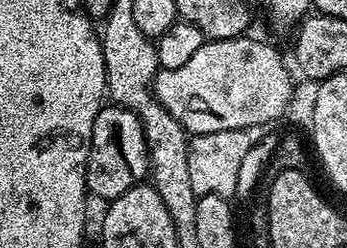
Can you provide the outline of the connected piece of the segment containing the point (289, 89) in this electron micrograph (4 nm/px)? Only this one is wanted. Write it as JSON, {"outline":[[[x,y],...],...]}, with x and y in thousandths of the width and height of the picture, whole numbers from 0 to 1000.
{"outline":[[[723,149],[594,165],[530,266],[501,282],[455,278],[441,323],[444,399],[550,548],[628,536],[631,524],[735,516],[741,500],[804,480],[824,452],[844,403],[844,306],[813,226],[781,181]]]}

